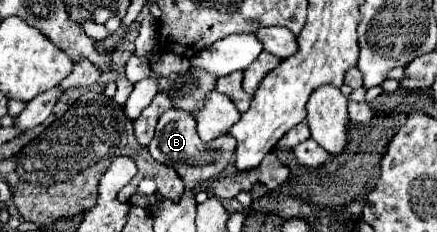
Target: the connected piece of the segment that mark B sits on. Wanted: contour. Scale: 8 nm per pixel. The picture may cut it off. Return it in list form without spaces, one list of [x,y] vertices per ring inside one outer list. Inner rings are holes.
[[[174,108],[160,116],[156,134],[148,146],[152,158],[166,166],[172,166],[182,176],[182,180],[186,182],[188,188],[194,186],[198,180],[208,180],[208,178],[220,176],[222,170],[226,168],[226,164],[230,162],[230,158],[234,156],[234,148],[236,148],[236,140],[232,134],[222,134],[208,144],[202,142],[196,132],[196,118],[190,112],[174,110]]]

